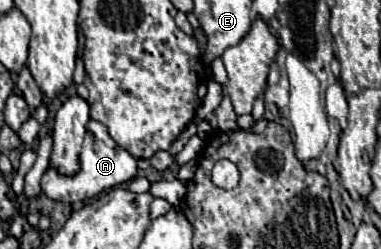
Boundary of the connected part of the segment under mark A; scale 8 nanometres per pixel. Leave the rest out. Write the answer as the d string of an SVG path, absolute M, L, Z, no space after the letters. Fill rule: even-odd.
M91 119L87 123L87 135L81 151L81 171L75 177L61 177L61 175L55 177L55 171L47 169L41 177L41 189L49 199L57 199L63 203L77 203L91 199L121 183L127 183L135 179L135 175L137 175L137 161L109 137L105 125Z

